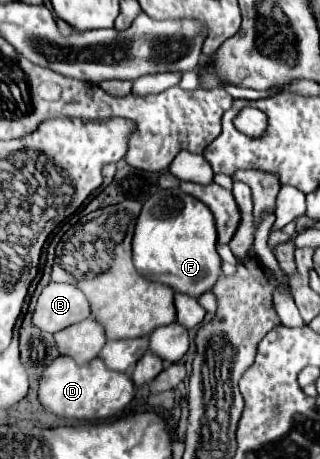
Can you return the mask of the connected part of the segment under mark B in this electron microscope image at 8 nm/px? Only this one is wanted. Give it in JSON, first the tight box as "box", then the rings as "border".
{"box":[32,282,90,334],"border":[[[50,282],[38,298],[32,322],[40,330],[54,334],[90,316],[90,302],[80,288],[74,284]]]}

